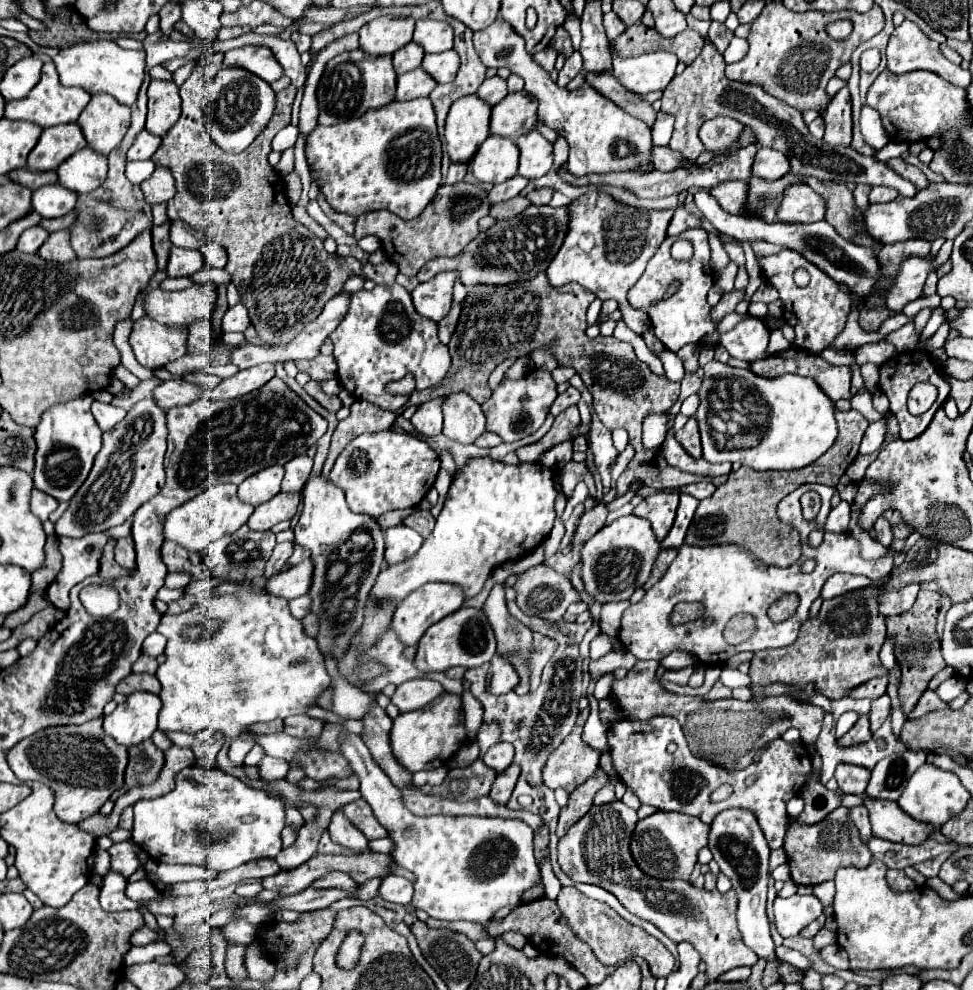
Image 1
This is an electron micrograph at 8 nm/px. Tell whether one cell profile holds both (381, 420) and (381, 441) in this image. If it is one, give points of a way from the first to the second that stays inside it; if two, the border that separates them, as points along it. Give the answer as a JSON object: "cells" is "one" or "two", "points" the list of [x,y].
{"cells":"two","points":[[329,478],[339,453],[356,436],[366,432],[384,431],[391,428]]}

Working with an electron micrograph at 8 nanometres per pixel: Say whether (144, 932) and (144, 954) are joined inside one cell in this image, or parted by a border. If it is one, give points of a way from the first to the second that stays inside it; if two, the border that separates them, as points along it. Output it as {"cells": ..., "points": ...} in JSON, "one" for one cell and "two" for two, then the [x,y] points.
{"cells":"two","points":[[132,946],[143,946],[144,944],[156,942]]}

